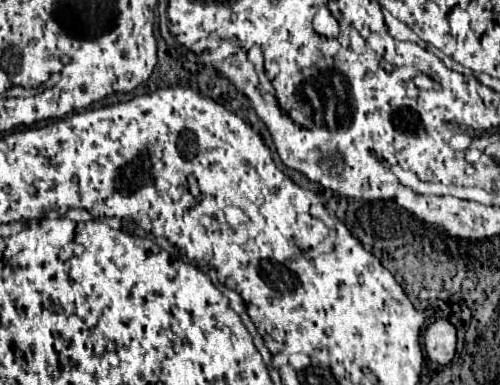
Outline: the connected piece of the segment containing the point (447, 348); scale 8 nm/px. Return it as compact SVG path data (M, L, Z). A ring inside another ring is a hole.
M445 317L435 319L425 331L425 351L429 359L439 365L451 363L455 355L455 343L457 343L455 327Z

